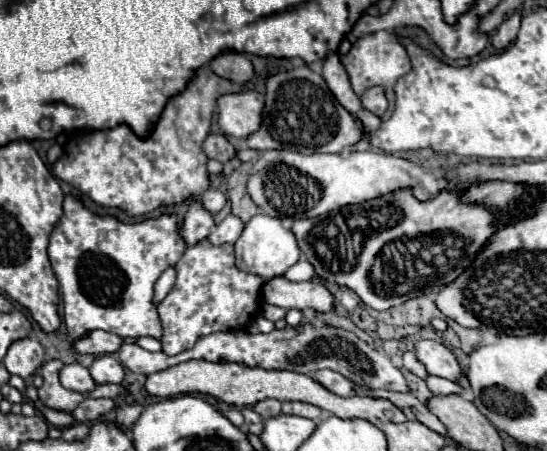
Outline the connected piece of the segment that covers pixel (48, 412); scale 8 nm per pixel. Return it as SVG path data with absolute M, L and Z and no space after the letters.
M38 403L36 407L38 407L38 411L42 413L42 417L44 417L44 419L46 419L50 425L54 425L54 427L58 427L58 429L70 427L70 425L76 421L76 419L74 419L70 413L62 413L62 411L50 409L50 407L42 405L42 403Z

